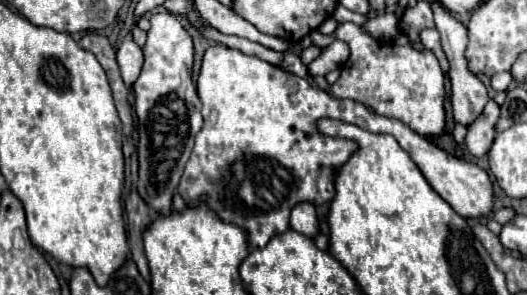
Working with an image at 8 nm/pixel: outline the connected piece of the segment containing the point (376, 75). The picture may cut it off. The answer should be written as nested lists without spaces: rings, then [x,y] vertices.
[[[352,22],[340,24],[332,36],[312,32],[316,46],[326,46],[332,42],[332,38],[340,38],[350,46],[350,58],[342,66],[338,82],[332,86],[334,96],[358,100],[380,116],[402,120],[422,136],[438,136],[443,133],[446,96],[444,72],[430,50],[418,52],[410,46],[398,46],[394,42],[380,44],[380,40],[372,38],[362,26]]]

